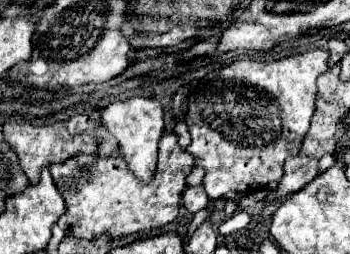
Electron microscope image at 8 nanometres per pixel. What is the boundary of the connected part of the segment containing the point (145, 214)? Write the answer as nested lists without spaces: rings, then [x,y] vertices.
[[[166,132],[162,136],[156,174],[148,184],[138,182],[134,174],[130,174],[120,150],[110,154],[110,158],[100,158],[98,154],[76,154],[66,162],[50,166],[54,184],[66,202],[66,214],[62,214],[58,224],[66,234],[76,238],[98,238],[104,232],[108,232],[110,238],[118,238],[160,228],[178,216],[186,176],[192,168],[194,156],[178,144],[176,132]]]

